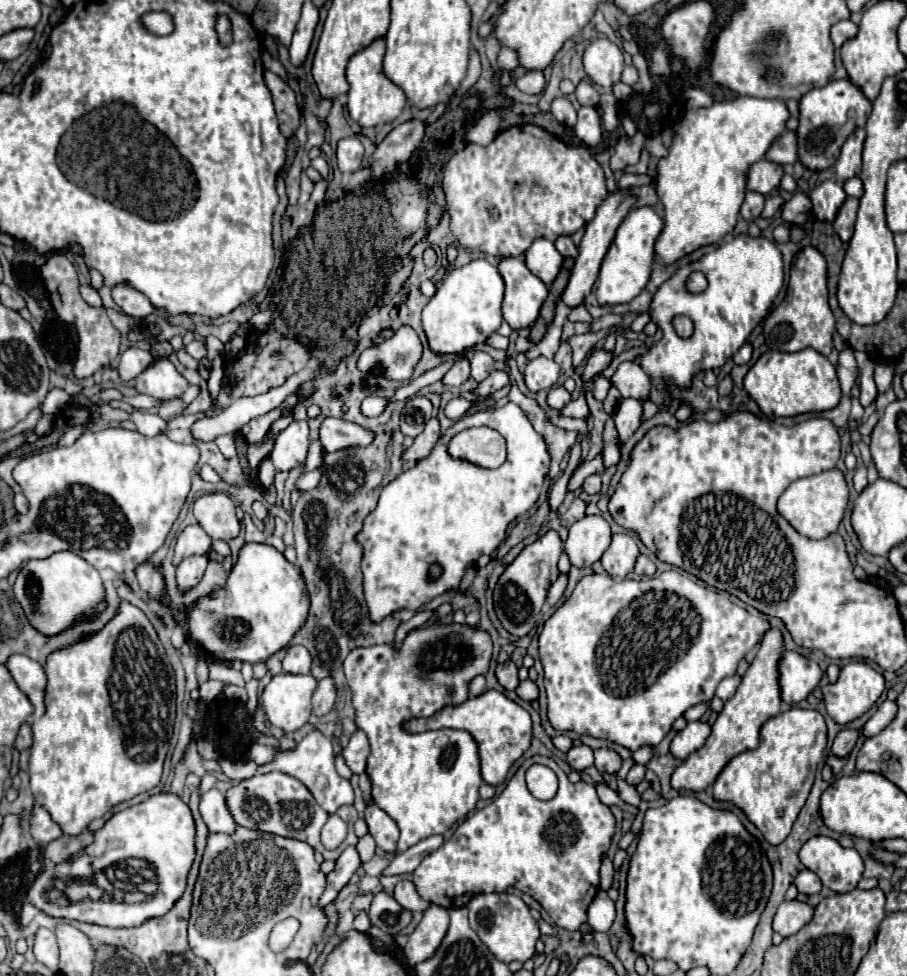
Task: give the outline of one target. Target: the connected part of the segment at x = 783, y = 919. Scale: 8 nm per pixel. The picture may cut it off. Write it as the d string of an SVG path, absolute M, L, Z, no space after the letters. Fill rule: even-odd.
M784 901L780 903L776 915L774 915L774 931L782 937L790 937L798 933L810 919L814 909L808 903L802 901Z

